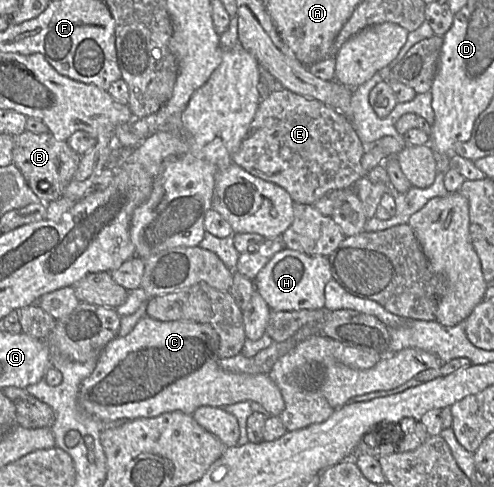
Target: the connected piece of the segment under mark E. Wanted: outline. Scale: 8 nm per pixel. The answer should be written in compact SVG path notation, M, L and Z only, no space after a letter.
M282 88L261 99L233 161L250 174L284 188L295 203L314 205L325 194L350 188L366 176L361 164L365 147L339 111Z

